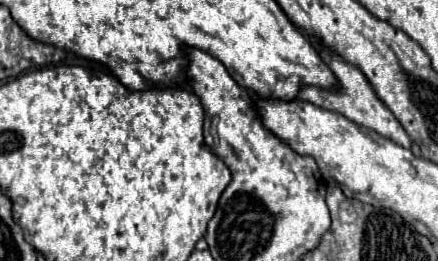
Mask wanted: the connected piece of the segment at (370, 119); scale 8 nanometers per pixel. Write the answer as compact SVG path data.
M309 38L313 42L313 46L319 48L319 54L321 58L329 64L329 68L333 70L335 78L339 80L339 90L323 90L323 88L313 88L313 86L307 86L299 92L299 98L301 100L307 100L319 108L325 108L325 110L333 110L333 112L339 112L343 114L345 118L349 118L351 122L357 122L359 126L365 126L369 130L375 130L377 134L381 134L383 138L389 138L393 142L397 142L399 146L403 148L409 148L411 146L411 138L409 134L403 130L403 126L397 122L397 118L393 118L393 114L389 112L389 108L377 98L377 94L373 94L373 88L369 86L367 78L361 74L361 70L357 70L357 66L349 66L347 62L341 62L341 58L333 58L333 54L329 54L327 50L321 50L321 44L317 42L317 38Z

